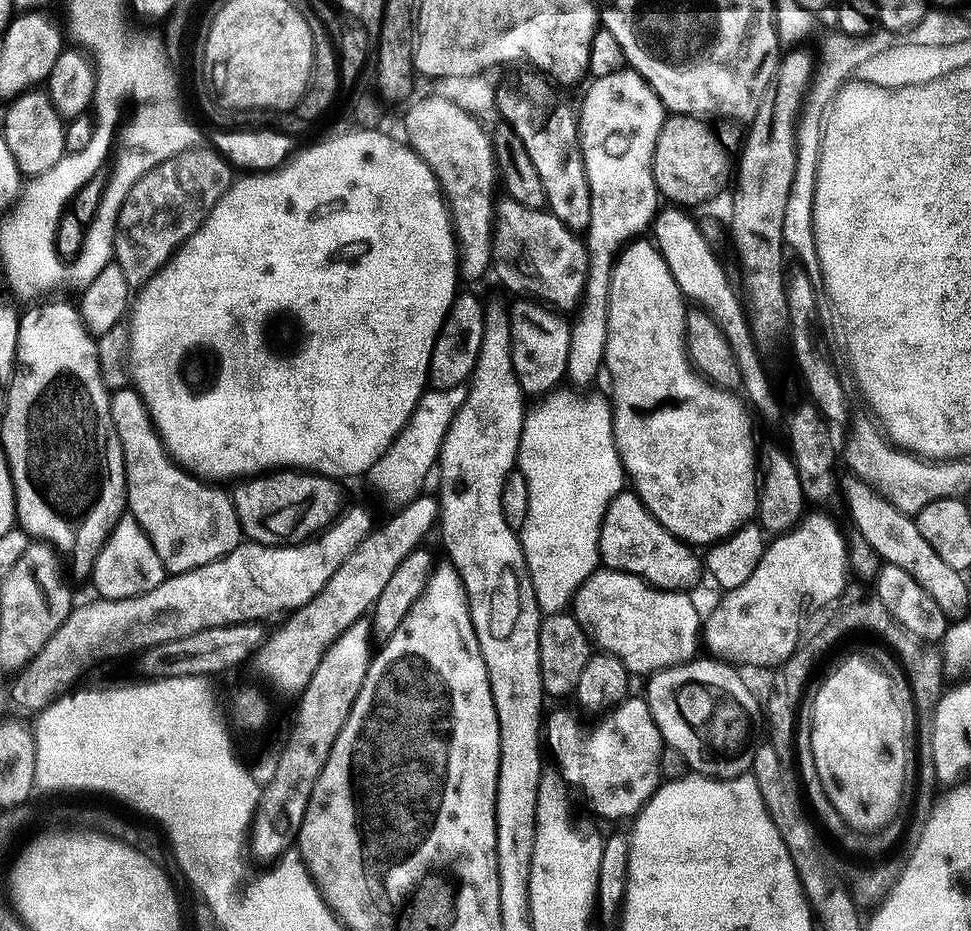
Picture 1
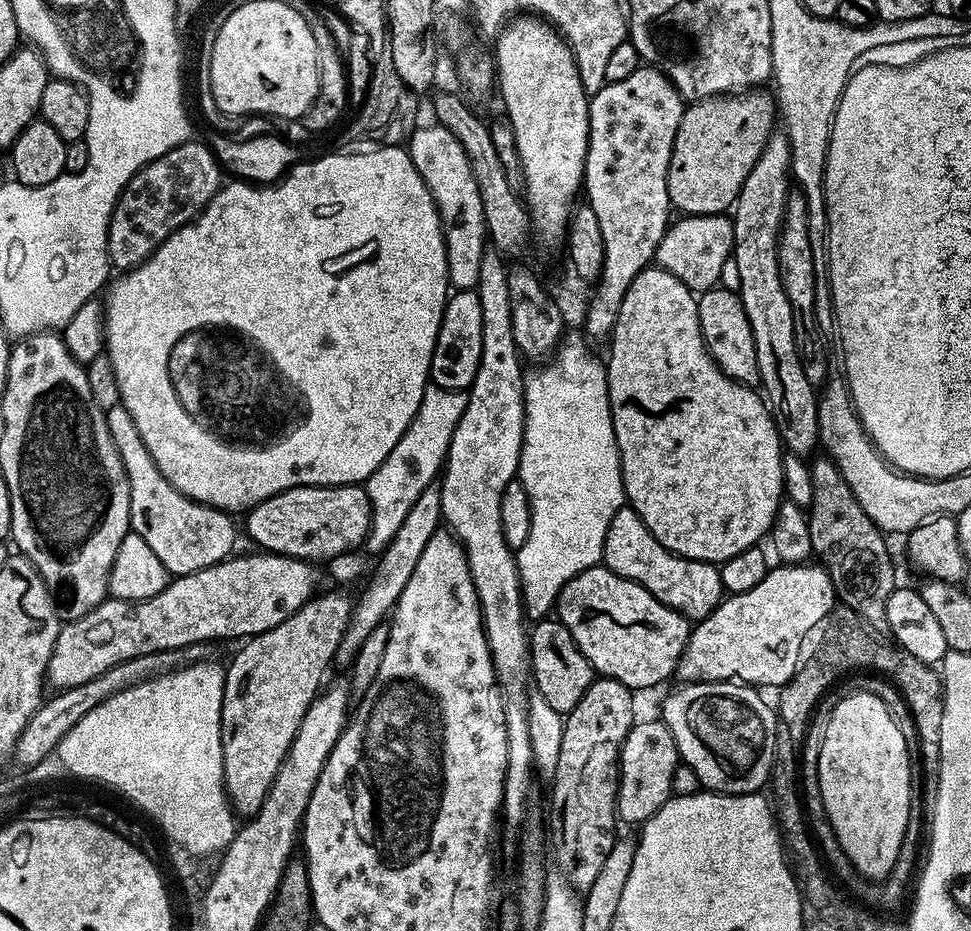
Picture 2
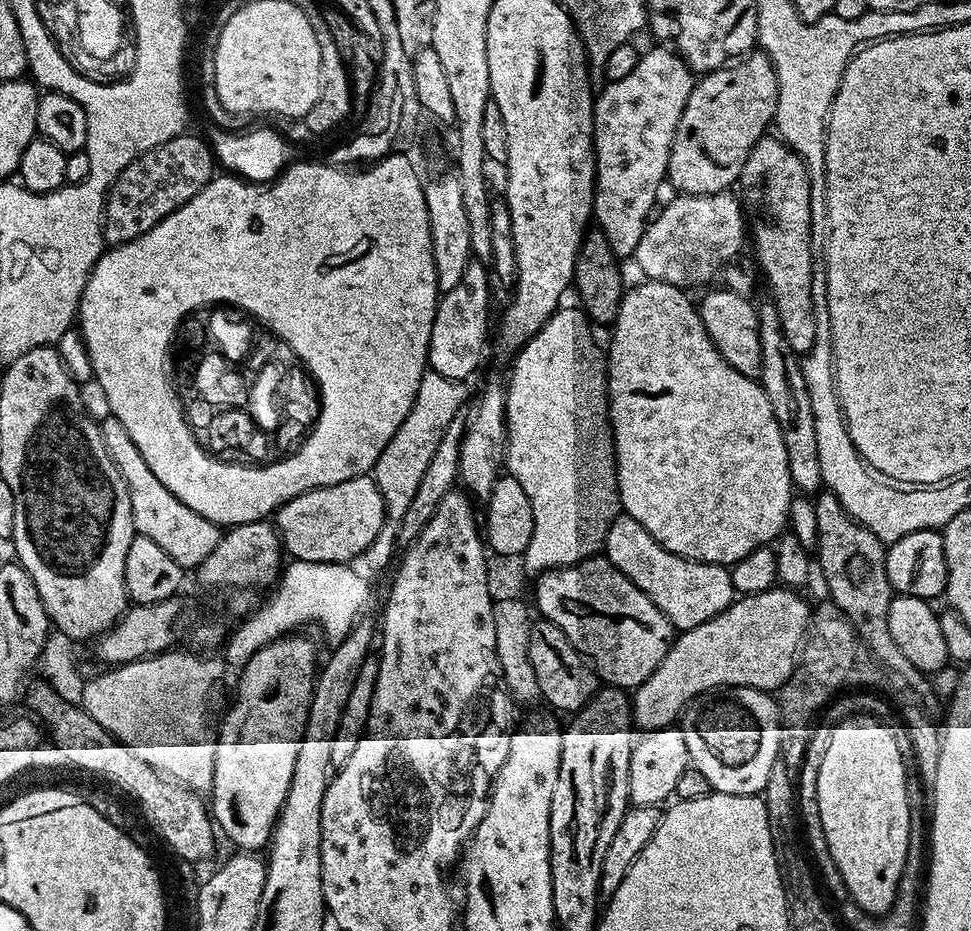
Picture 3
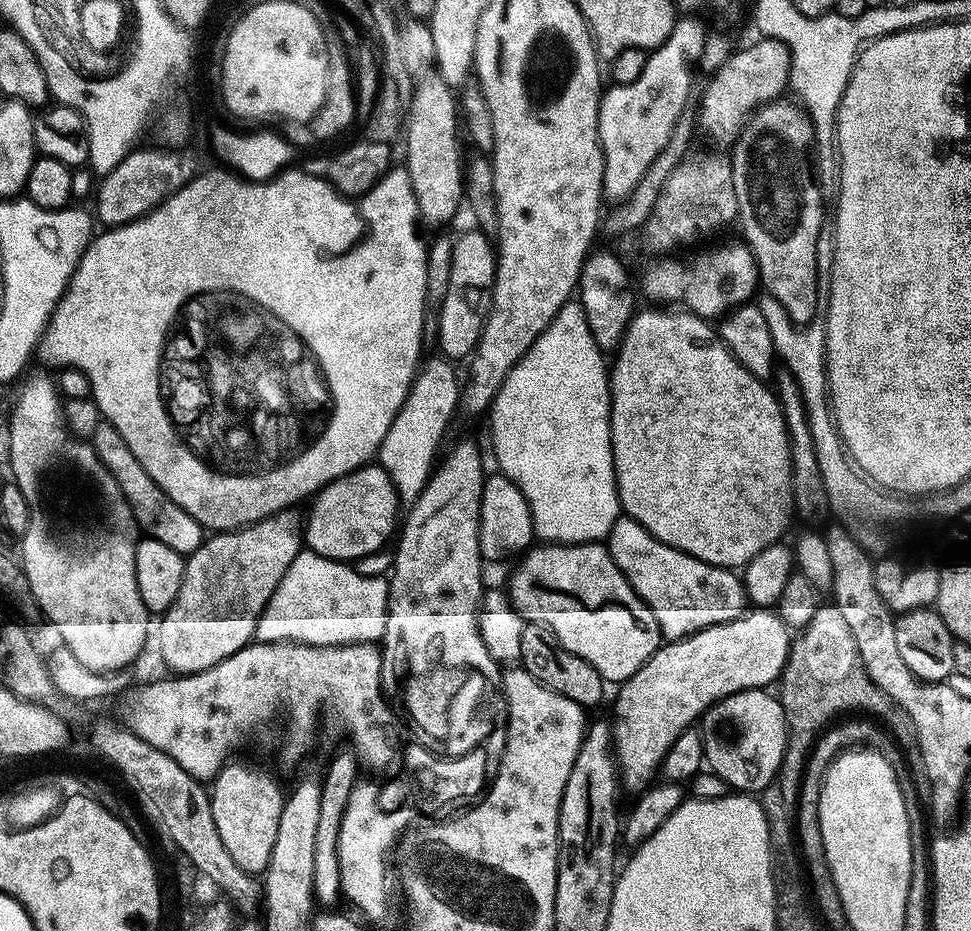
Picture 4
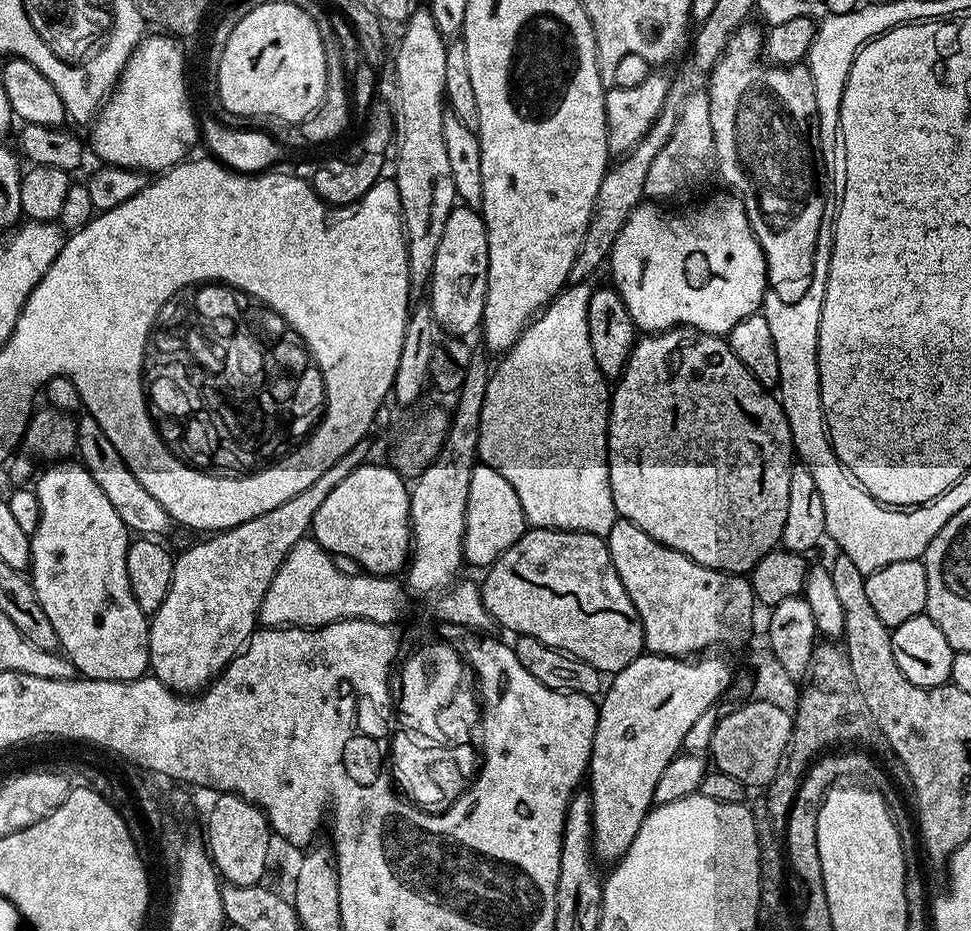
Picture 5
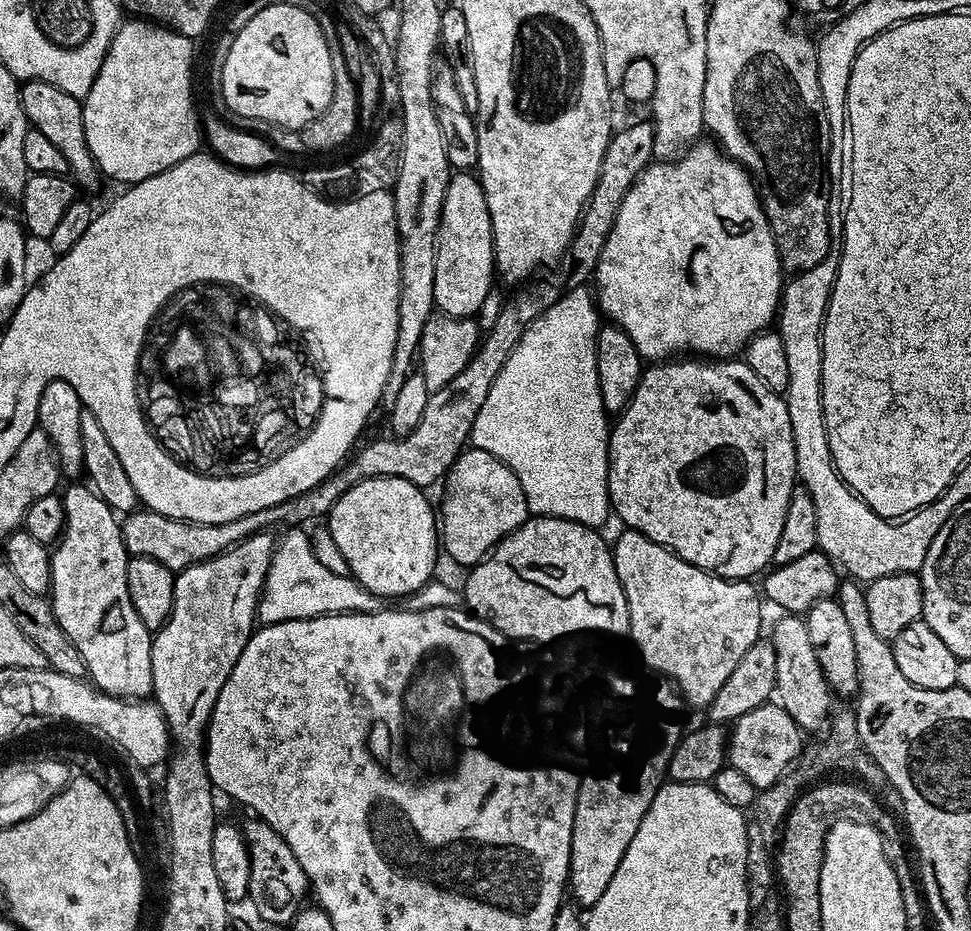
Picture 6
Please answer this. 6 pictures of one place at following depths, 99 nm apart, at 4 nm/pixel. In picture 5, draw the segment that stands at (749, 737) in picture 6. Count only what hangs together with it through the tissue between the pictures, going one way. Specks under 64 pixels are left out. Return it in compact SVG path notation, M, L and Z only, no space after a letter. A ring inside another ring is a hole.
M749 699L749 704L736 708L733 712L725 711L716 723L714 738L710 749L710 760L715 771L725 772L744 785L771 785L776 773L781 771L782 761L790 748L792 739L793 717L769 702Z

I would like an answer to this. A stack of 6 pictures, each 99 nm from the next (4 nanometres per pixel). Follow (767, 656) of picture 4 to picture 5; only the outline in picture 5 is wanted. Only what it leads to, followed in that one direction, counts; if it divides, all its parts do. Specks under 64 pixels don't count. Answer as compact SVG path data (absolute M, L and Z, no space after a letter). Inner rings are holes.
M642 654L611 677L612 689L598 704L600 717L586 776L592 797L592 850L597 861L616 862L628 853L642 822L654 807L654 786L658 786L662 770L681 754L690 726L694 726L694 722L698 722L698 718L702 718L702 714L706 714L706 710L713 707L716 699L731 686L732 668L716 655L720 654L704 654L695 660Z

